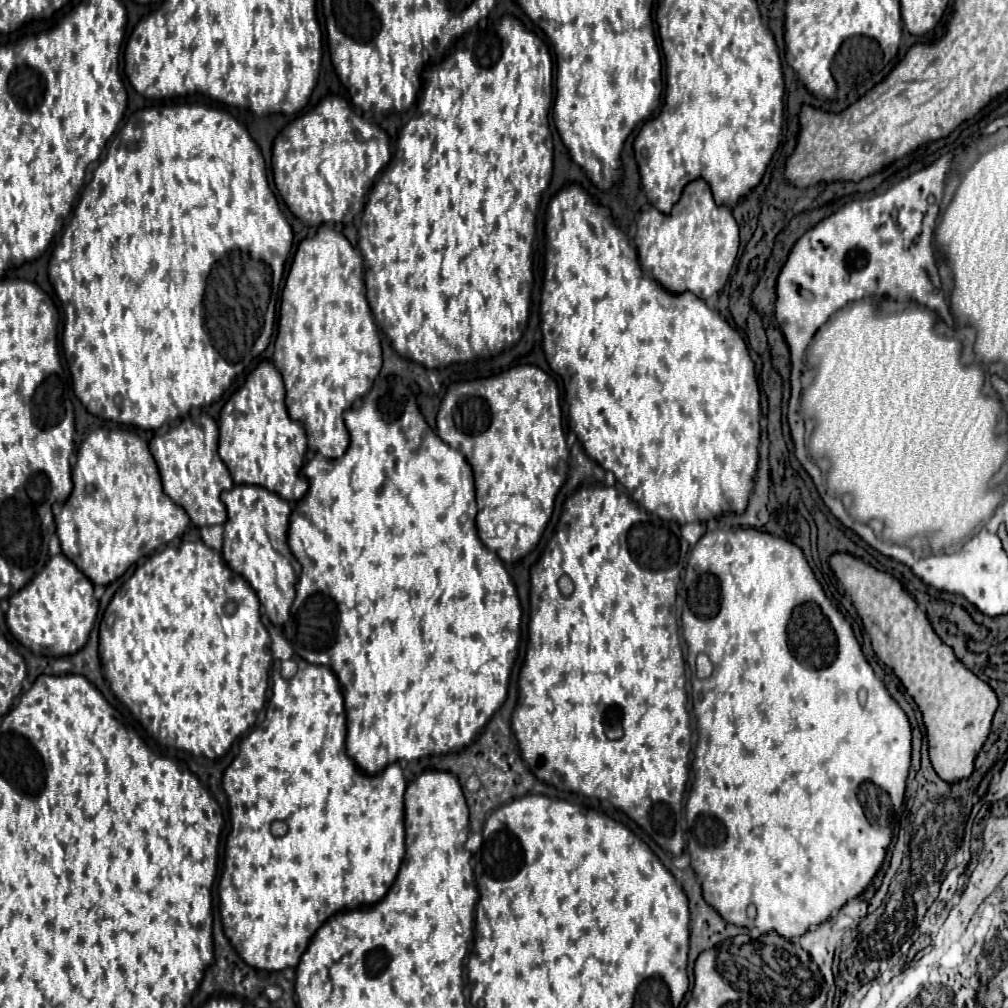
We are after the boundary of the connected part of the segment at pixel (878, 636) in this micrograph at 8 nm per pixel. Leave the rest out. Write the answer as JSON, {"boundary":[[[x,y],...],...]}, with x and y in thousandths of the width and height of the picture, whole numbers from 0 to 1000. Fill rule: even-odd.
{"boundary":[[[828,549],[824,564],[844,592],[858,626],[864,632],[866,646],[898,680],[900,688],[916,707],[920,723],[924,759],[936,775],[953,775],[965,767],[965,755],[979,735],[989,691],[985,684],[965,670],[926,626],[920,610],[900,590],[890,574],[870,566],[854,555]]]}

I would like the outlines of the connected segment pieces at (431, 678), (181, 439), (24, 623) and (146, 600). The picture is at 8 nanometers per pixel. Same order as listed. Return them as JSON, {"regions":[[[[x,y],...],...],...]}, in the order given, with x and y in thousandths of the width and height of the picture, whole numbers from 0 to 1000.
{"regions":[[[[386,374],[380,382],[374,378],[370,386],[358,396],[358,402],[342,408],[340,416],[348,432],[348,439],[340,455],[322,455],[314,449],[301,463],[301,469],[307,477],[307,487],[303,495],[291,505],[287,519],[287,543],[293,555],[299,559],[299,570],[283,630],[289,634],[293,648],[299,654],[311,660],[322,660],[334,670],[344,707],[344,749],[352,755],[358,767],[374,769],[382,765],[384,759],[398,753],[414,755],[426,749],[453,747],[453,743],[461,743],[461,739],[465,739],[465,735],[469,735],[469,731],[477,727],[485,711],[493,707],[493,703],[503,691],[505,670],[513,654],[515,642],[517,598],[513,592],[513,584],[507,578],[507,572],[501,566],[497,555],[493,553],[493,549],[483,545],[473,533],[471,481],[469,467],[463,455],[453,445],[441,441],[422,420],[408,386],[400,382],[396,374]]],[[[203,410],[186,416],[189,418],[180,418],[166,430],[154,432],[148,439],[150,451],[156,457],[160,469],[162,487],[170,493],[172,499],[176,499],[186,507],[188,515],[195,523],[223,521],[225,505],[223,499],[219,497],[219,489],[231,485],[231,477],[223,459],[215,449],[215,438],[217,438],[215,420]]],[[[55,551],[27,582],[11,590],[7,620],[33,648],[49,648],[53,652],[74,650],[86,638],[96,604],[98,598],[92,592],[92,578],[64,551]]],[[[184,537],[176,545],[174,543],[164,543],[160,549],[148,553],[142,561],[134,564],[128,576],[120,580],[120,584],[114,588],[110,594],[102,616],[98,624],[98,650],[102,658],[104,672],[114,688],[114,691],[140,715],[142,723],[160,739],[182,743],[191,747],[193,751],[205,751],[205,753],[217,753],[221,751],[233,733],[243,729],[255,715],[255,709],[261,705],[263,695],[265,695],[265,674],[267,674],[267,660],[269,660],[269,634],[259,618],[259,608],[257,608],[257,594],[249,580],[235,568],[231,568],[225,561],[221,561],[219,551],[205,543],[201,537]]]]}

